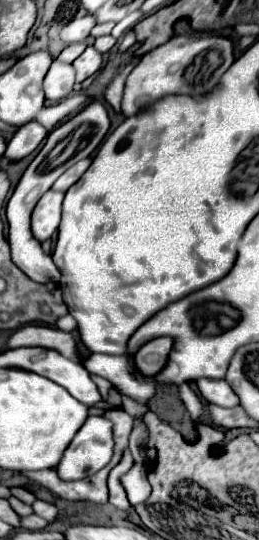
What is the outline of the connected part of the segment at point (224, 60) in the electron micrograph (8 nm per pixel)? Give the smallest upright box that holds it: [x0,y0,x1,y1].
[121,33,233,117]

